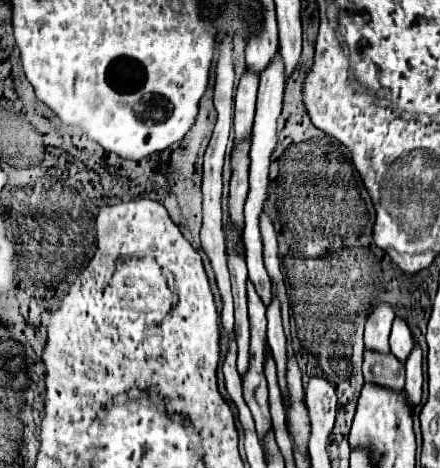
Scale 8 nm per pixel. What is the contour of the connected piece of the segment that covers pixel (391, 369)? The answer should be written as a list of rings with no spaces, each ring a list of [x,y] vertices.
[[[364,353],[364,381],[366,383],[378,383],[380,387],[390,387],[392,391],[404,389],[404,365],[392,355],[382,353]]]

